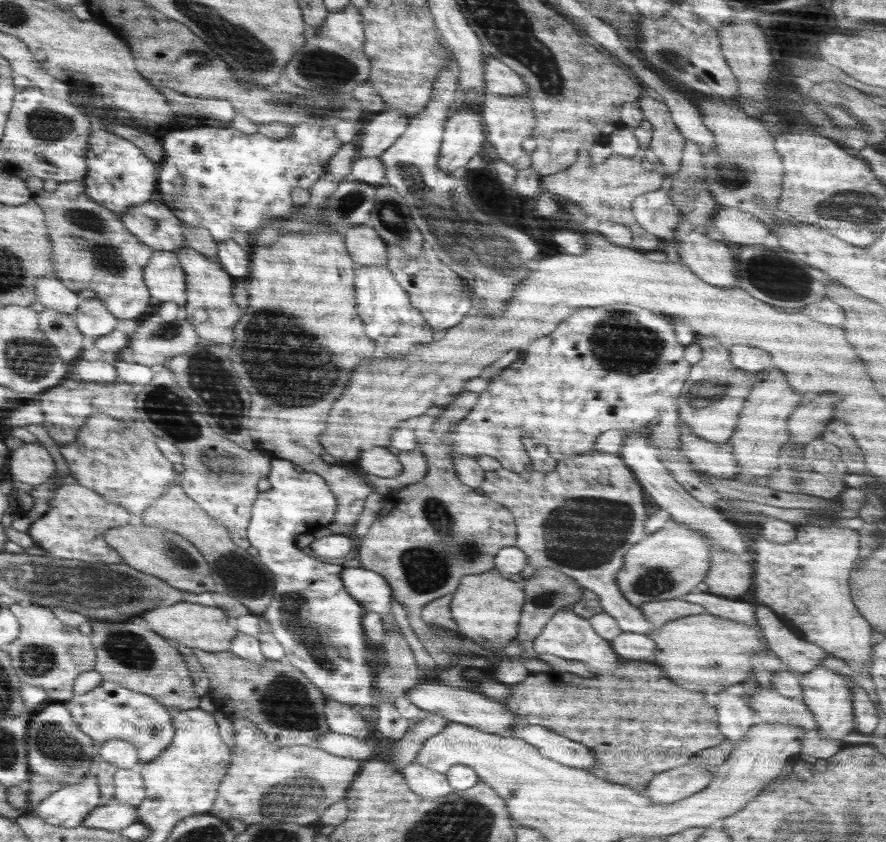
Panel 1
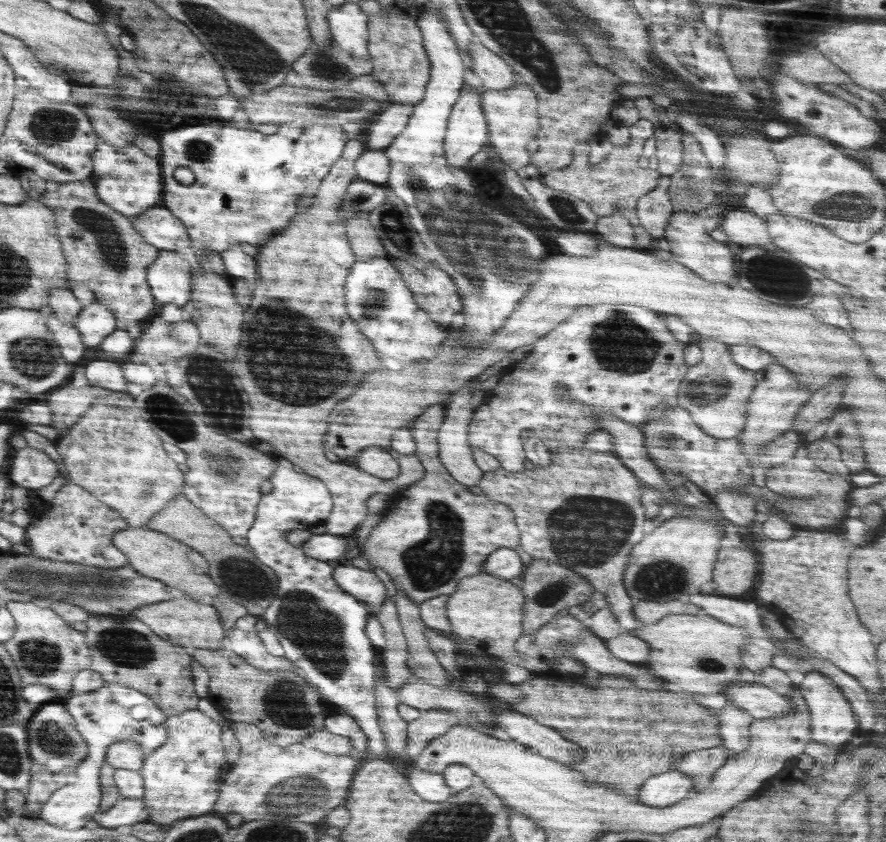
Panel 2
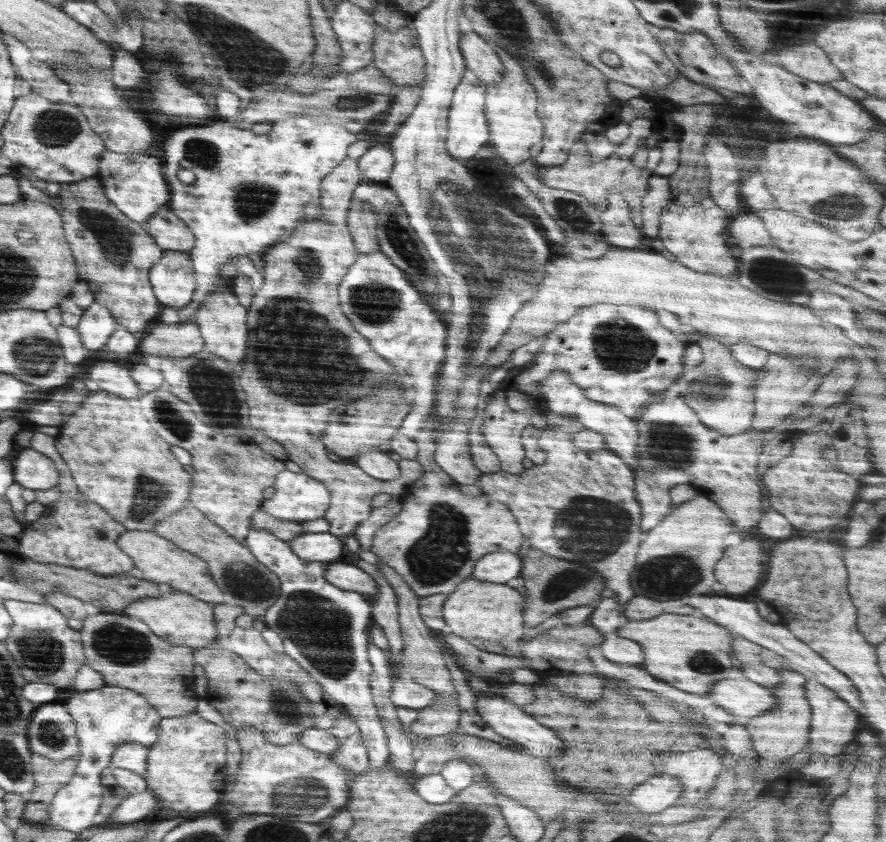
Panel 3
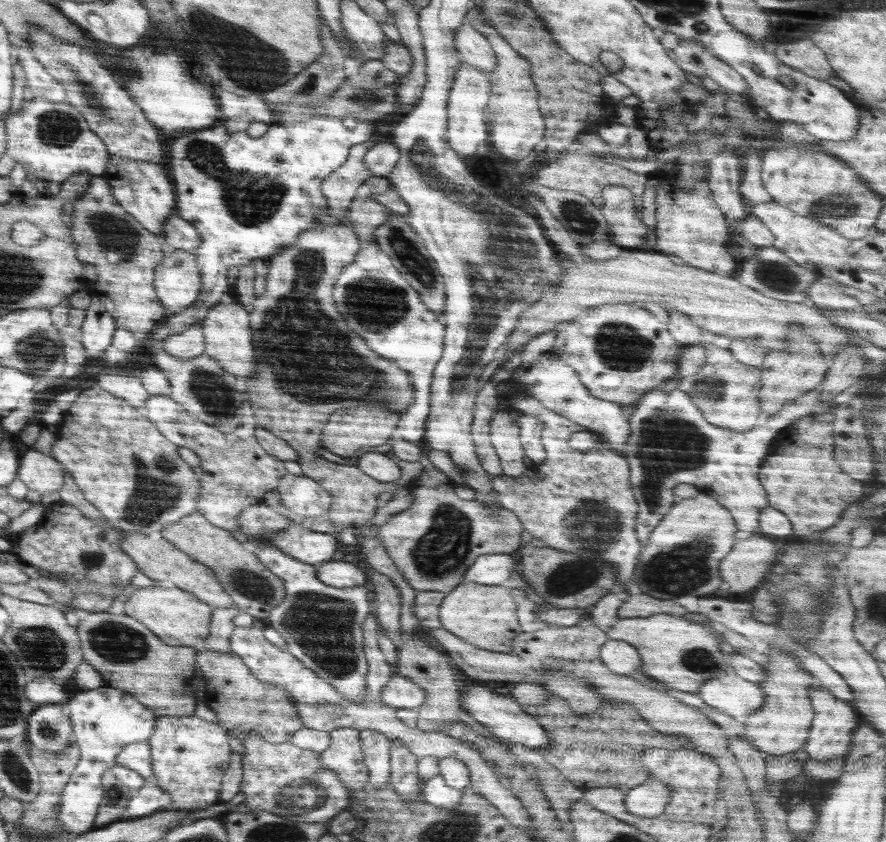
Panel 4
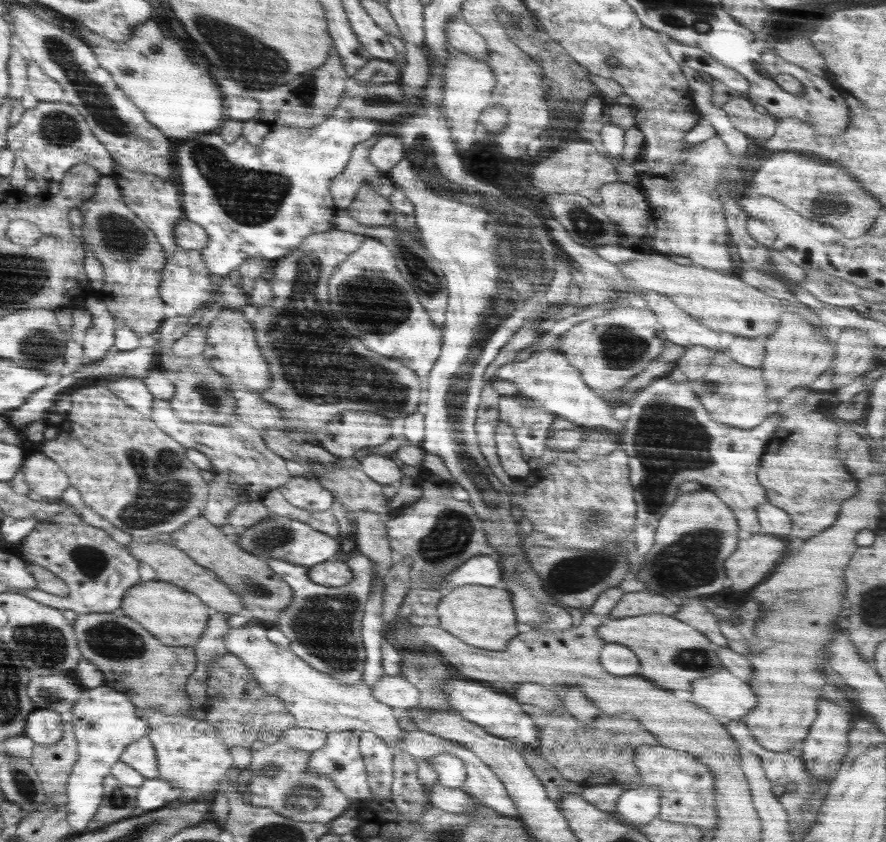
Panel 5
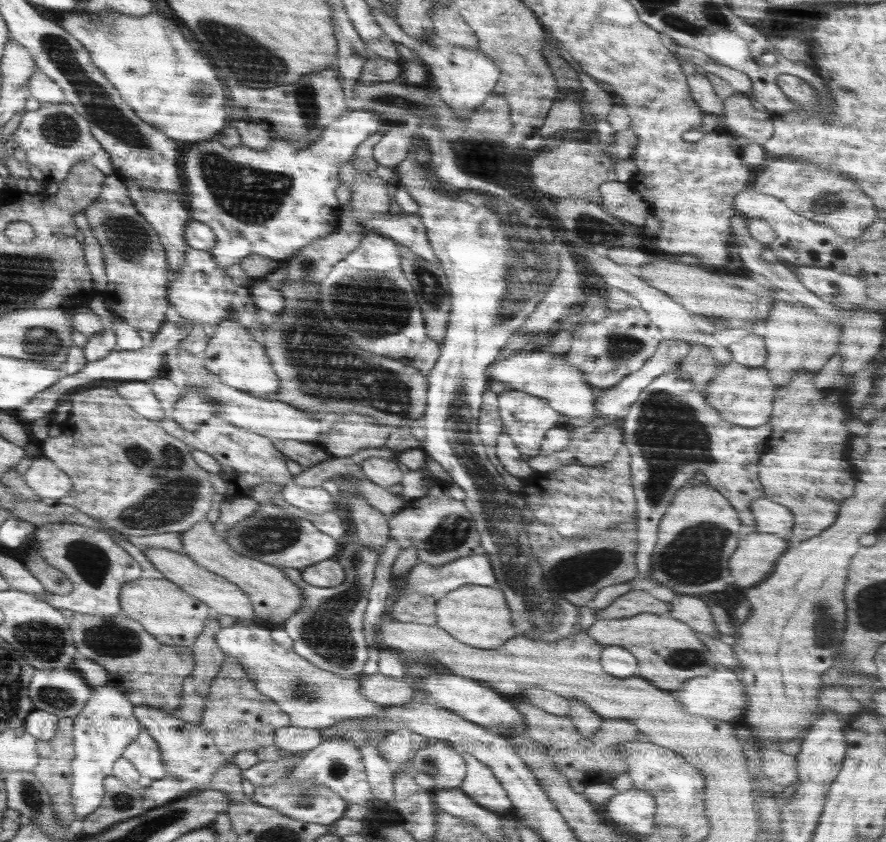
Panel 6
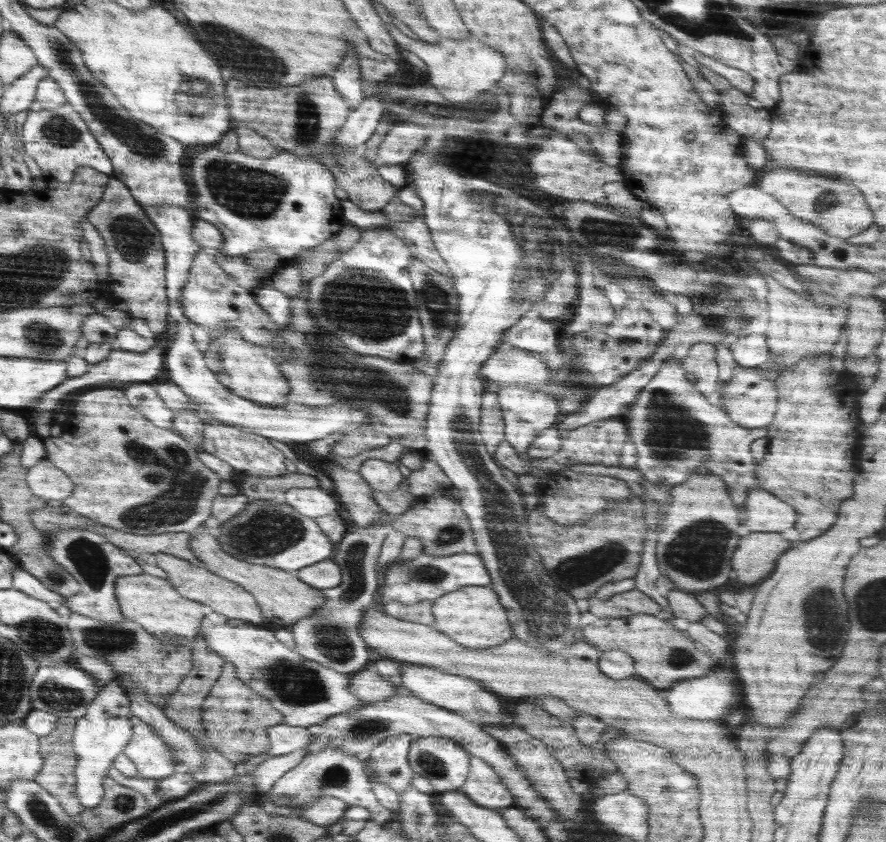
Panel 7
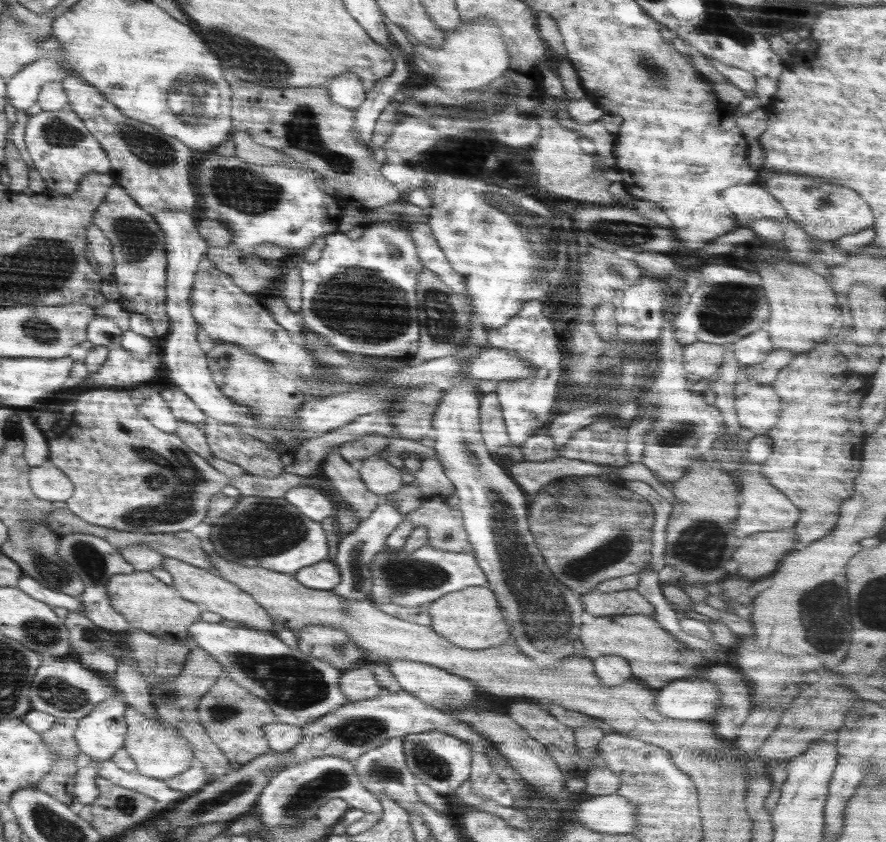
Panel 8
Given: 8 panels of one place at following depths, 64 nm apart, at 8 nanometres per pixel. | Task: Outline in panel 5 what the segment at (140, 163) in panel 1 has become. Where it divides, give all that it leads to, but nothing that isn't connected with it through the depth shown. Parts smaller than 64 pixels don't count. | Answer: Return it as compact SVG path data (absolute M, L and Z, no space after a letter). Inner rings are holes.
M115 162L112 173L109 175L123 189L122 198L124 198L126 205L157 235L158 242L162 246L172 246L174 248L174 245L176 245L178 248L176 238L174 238L174 223L184 219L184 212L176 183L170 182L168 179L162 179L152 173L144 173L140 169L138 171L130 170L118 162Z

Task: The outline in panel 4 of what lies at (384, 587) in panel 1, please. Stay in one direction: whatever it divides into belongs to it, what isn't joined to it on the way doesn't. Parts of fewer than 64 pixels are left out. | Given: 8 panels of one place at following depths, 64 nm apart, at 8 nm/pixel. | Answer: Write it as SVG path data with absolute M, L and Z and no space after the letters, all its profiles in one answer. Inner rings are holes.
M339 559L320 563L318 565L318 579L334 588L354 588L354 586L362 586L362 584L371 587L366 572L363 569L355 566L351 562L341 561Z

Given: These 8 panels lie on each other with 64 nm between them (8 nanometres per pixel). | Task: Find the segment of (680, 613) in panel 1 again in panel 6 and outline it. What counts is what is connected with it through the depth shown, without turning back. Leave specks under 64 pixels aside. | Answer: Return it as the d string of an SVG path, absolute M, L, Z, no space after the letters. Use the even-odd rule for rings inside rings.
M632 589L620 598L614 600L604 610L596 610L596 615L602 620L620 619L636 616L642 613L669 615L672 605L664 602L642 589Z

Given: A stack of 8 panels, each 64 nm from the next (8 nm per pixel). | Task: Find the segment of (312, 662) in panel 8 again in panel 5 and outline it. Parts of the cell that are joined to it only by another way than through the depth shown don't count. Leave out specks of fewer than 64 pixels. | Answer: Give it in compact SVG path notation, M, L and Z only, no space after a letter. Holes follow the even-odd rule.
M242 625L238 628L230 628L230 632L224 636L224 645L228 653L239 656L240 660L252 670L253 677L262 685L264 691L276 695L284 701L288 712L296 719L296 726L310 728L324 732L334 731L358 731L362 734L378 735L382 740L393 747L406 751L417 759L426 759L436 754L454 754L464 761L468 774L467 785L461 789L470 797L474 797L487 807L494 809L500 815L512 817L521 821L521 815L516 809L514 801L508 795L504 783L494 774L494 771L484 764L470 749L456 741L444 737L414 729L408 731L399 726L396 712L393 707L378 702L372 695L372 689L360 680L354 686L340 684L332 676L312 668L310 664L298 658L289 648L280 648L274 642L270 642L266 636L264 626Z

